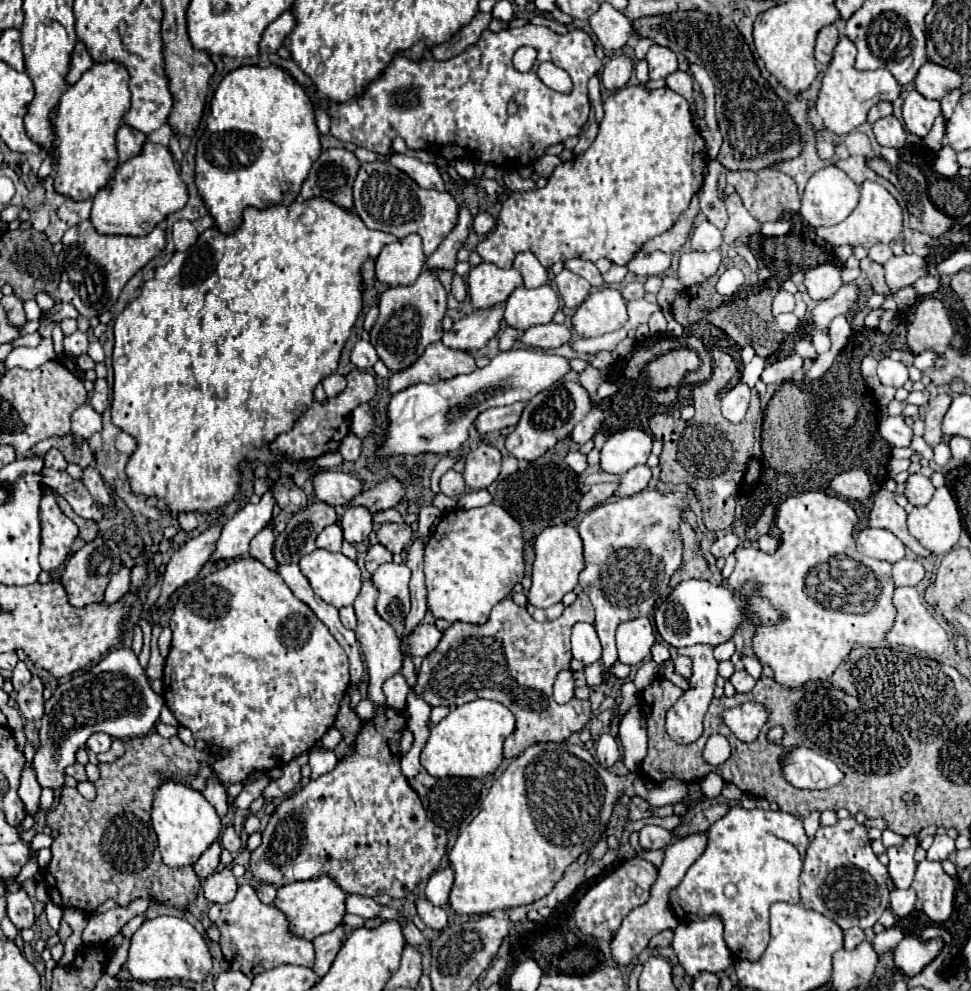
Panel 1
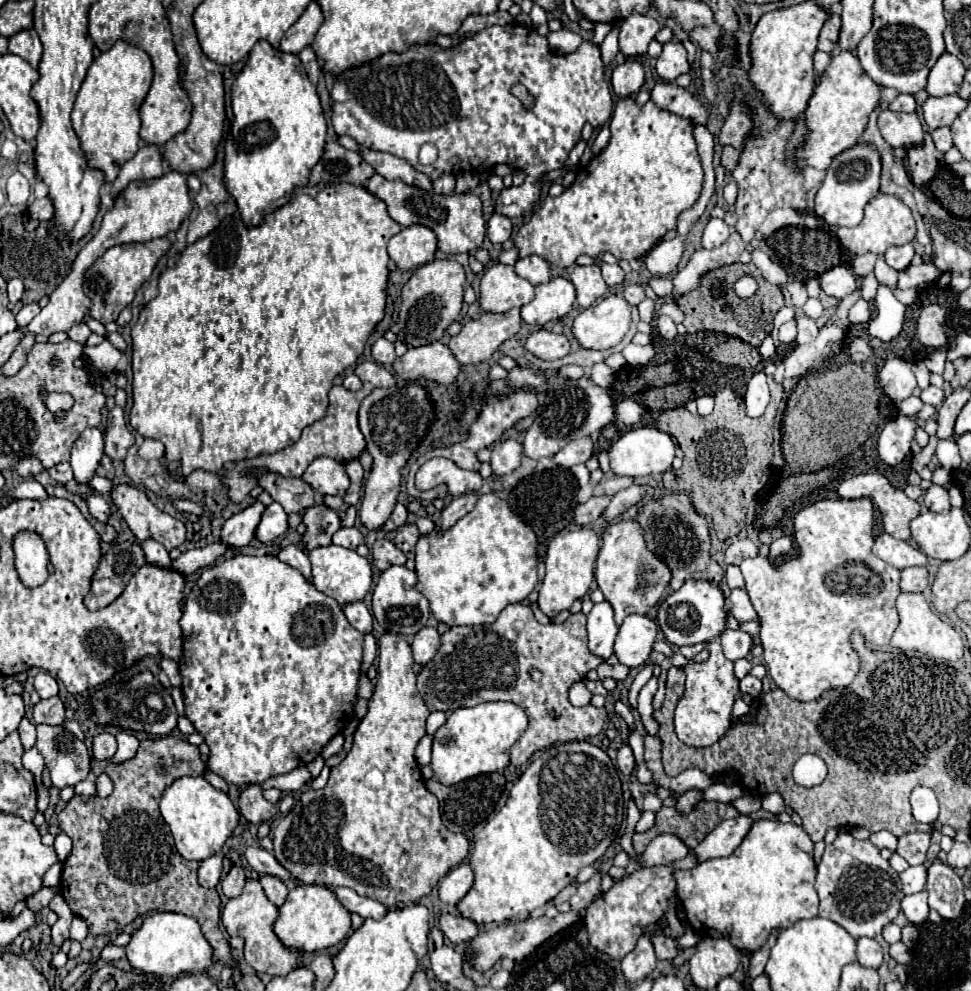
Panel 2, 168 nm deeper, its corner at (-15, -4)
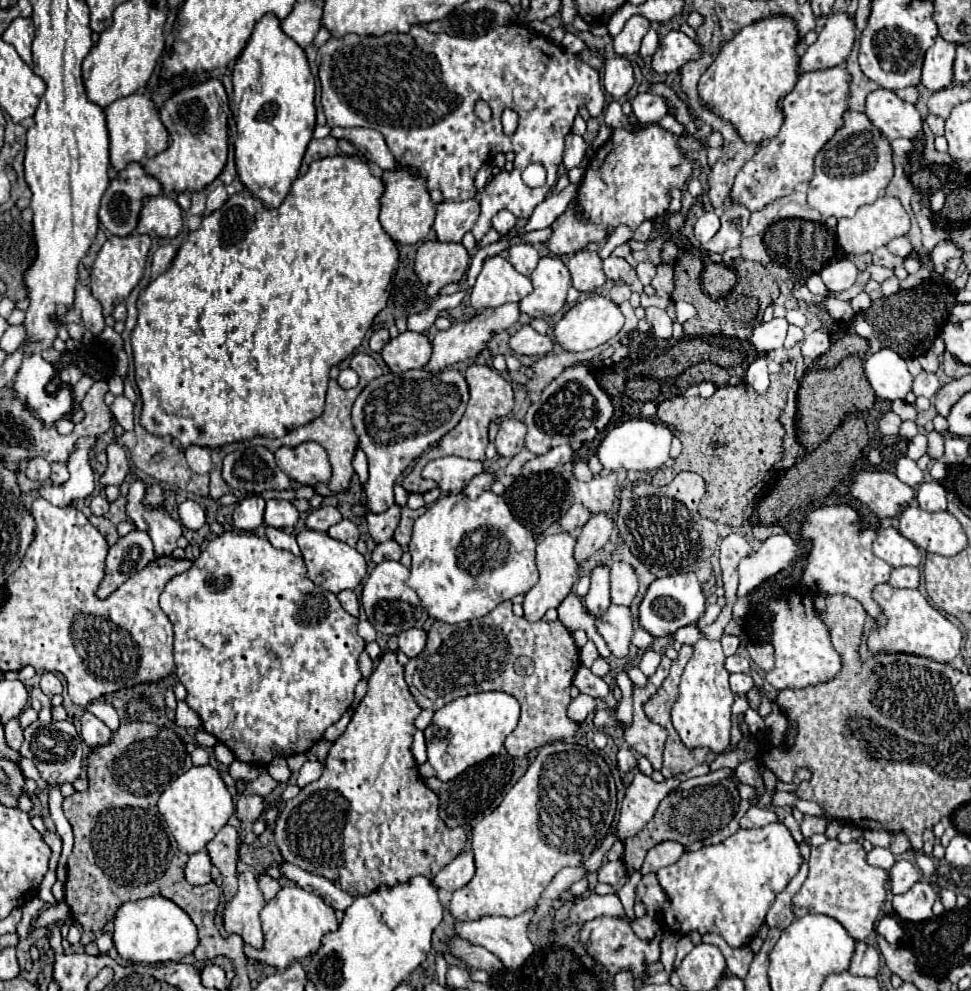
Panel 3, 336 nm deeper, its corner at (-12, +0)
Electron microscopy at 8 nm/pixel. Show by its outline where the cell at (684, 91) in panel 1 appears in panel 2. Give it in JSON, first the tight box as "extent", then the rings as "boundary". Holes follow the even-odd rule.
{"extent":[652,83,708,125],"boundary":[[[656,83],[652,89],[652,101],[666,111],[692,119],[696,125],[708,125],[708,107],[684,87],[678,87],[674,83]]]}

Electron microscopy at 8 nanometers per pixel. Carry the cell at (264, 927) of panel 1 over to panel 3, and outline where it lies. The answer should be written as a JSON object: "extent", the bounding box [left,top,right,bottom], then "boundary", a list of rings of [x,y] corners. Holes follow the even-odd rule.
{"extent":[223,871,265,949],"boundary":[[[251,871],[239,875],[239,889],[235,897],[225,905],[223,925],[227,933],[237,933],[245,943],[261,949],[263,931],[259,911],[265,907],[265,899],[257,887],[257,877]]]}

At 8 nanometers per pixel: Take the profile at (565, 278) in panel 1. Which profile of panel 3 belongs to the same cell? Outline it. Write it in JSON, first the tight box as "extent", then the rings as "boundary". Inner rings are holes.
{"extent":[567,249,607,293],"boundary":[[[587,249],[577,251],[567,263],[573,287],[579,289],[581,293],[591,293],[595,289],[601,289],[607,283],[601,265],[603,259],[597,255],[597,251],[587,251]]]}

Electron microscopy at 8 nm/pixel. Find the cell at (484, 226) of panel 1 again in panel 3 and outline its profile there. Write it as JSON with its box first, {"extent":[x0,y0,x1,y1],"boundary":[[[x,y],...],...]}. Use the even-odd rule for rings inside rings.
{"extent":[493,211,517,235],"boundary":[[[499,211],[499,213],[493,217],[493,227],[495,227],[501,235],[509,233],[511,229],[515,229],[515,225],[517,225],[517,217],[515,217],[511,211]]]}

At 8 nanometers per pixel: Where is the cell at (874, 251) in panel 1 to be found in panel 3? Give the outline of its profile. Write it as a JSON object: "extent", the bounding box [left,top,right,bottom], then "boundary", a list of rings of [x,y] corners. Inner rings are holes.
{"extent":[887,237,911,259],"boundary":[[[897,237],[897,239],[893,239],[893,241],[887,245],[887,249],[889,249],[893,255],[901,257],[901,259],[905,259],[905,257],[911,255],[911,243],[909,243],[907,237]]]}

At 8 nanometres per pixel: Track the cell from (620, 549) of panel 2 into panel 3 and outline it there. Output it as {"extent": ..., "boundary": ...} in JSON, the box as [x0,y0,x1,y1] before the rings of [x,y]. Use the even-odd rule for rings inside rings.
{"extent":[611,563,637,607],"boundary":[[[615,563],[611,565],[611,603],[629,607],[637,593],[637,575],[631,565]]]}

